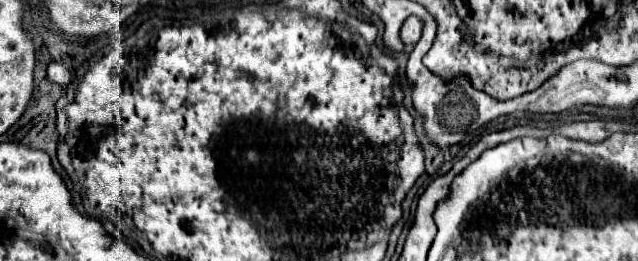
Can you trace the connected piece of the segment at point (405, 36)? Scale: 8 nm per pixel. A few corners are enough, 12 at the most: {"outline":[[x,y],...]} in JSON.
{"outline":[[406,18],[400,28],[400,40],[414,46],[422,34],[422,20]]}

